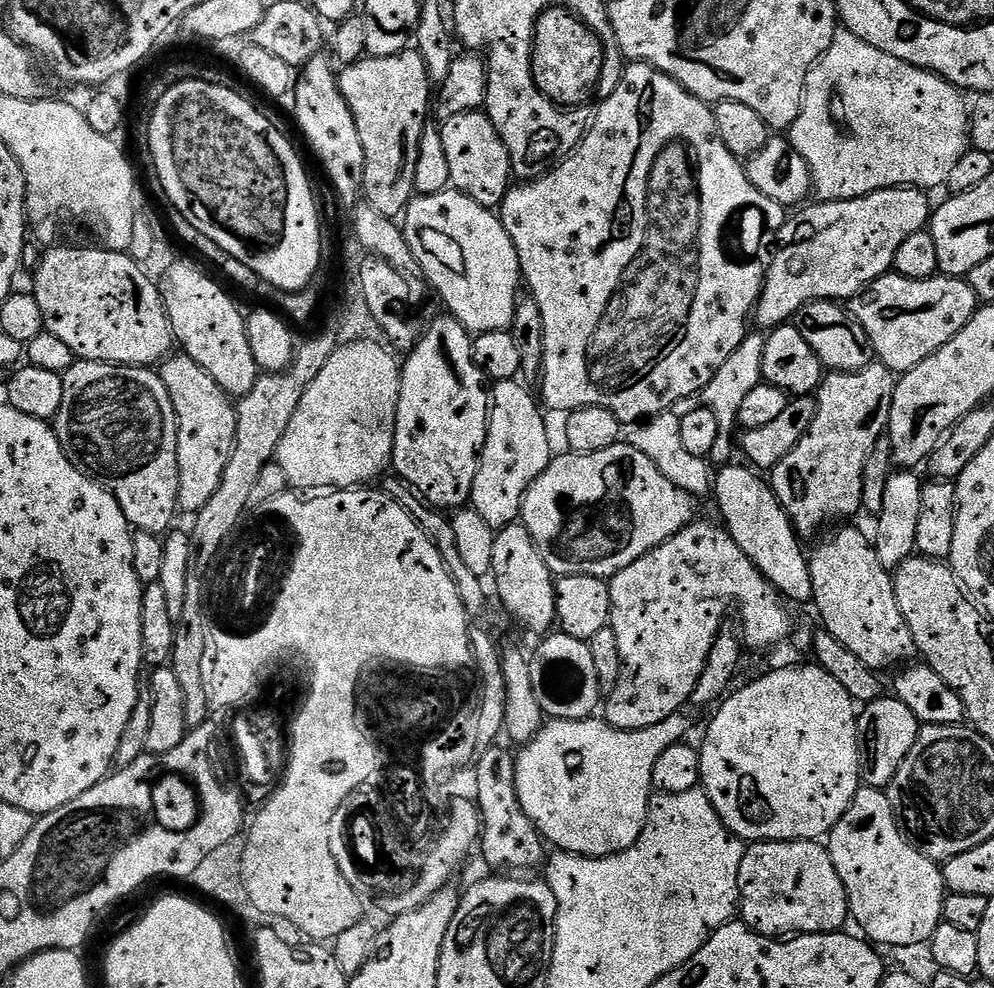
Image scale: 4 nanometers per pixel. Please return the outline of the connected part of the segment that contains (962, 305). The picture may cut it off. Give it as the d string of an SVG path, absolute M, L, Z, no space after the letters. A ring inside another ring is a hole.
M895 274L880 276L850 301L852 316L862 326L862 330L866 330L866 338L870 338L875 359L885 364L893 374L906 373L918 366L918 362L930 358L930 354L942 350L942 346L946 346L946 342L950 342L950 338L954 338L954 334L958 334L966 322L970 322L977 307L976 295L967 279L943 274L931 276L928 280L911 280Z

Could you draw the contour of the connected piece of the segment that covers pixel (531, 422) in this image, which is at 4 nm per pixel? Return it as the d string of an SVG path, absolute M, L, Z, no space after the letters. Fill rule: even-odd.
M519 379L497 380L491 385L488 433L480 455L478 474L474 474L470 506L497 530L521 519L520 511L530 486L554 459L548 424L543 416L545 413L537 397L533 393L532 397L523 386Z

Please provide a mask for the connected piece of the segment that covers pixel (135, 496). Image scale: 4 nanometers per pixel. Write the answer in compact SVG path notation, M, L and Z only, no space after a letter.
M77 360L63 377L62 406L54 427L66 458L114 494L133 529L167 533L180 503L178 426L159 371Z

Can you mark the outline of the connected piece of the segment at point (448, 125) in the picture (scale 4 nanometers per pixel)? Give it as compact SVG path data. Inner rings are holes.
M477 110L466 114L454 114L454 118L440 124L440 133L450 165L451 187L466 194L466 198L474 198L478 206L499 209L509 188L513 187L514 177L506 142L498 138L498 130L494 130L494 122L490 122L488 113Z

